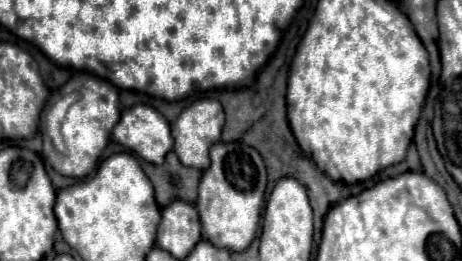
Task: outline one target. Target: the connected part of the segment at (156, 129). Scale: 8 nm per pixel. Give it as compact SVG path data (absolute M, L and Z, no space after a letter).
M150 105L124 109L112 139L150 163L164 163L166 153L172 149L170 125Z

